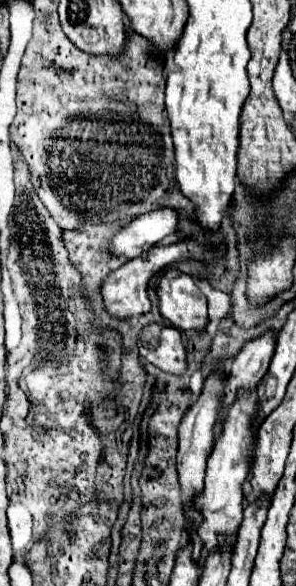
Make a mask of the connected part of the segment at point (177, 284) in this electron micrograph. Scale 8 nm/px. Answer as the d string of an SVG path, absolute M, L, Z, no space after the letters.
M169 268L159 276L155 290L161 316L177 330L203 330L207 326L207 298L189 274Z

